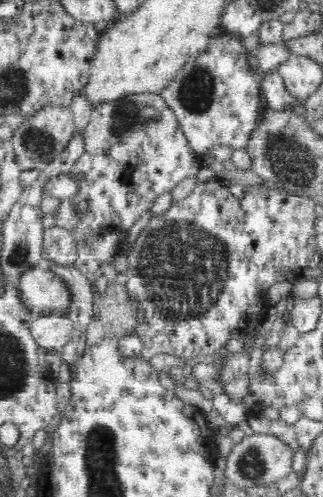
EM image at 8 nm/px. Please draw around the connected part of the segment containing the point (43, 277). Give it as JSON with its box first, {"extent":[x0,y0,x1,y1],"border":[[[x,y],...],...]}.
{"extent":[16,265,70,314],"border":[[[34,265],[16,280],[18,299],[35,314],[64,314],[70,308],[70,290],[50,267]]]}

